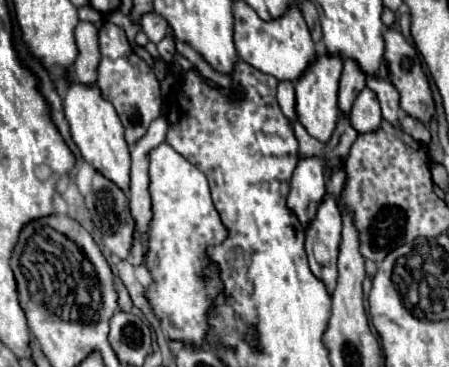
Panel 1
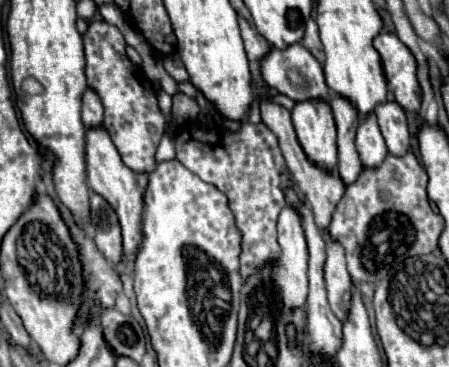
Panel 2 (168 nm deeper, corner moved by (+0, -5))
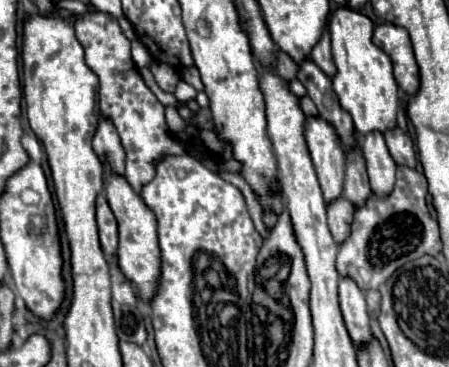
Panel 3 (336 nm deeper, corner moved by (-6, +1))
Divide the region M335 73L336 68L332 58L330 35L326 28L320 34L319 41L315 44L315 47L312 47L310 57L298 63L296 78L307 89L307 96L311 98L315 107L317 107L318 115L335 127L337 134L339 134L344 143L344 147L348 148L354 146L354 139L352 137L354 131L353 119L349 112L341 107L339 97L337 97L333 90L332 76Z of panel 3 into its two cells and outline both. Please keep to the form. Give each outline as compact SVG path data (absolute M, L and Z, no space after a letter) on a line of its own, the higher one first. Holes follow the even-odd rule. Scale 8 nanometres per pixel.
M327 28L323 29L319 41L315 44L315 47L312 47L310 58L327 76L335 75L336 68L332 58L330 35Z
M309 57L298 63L296 78L307 89L307 96L317 107L318 115L335 127L344 147L354 146L353 119L341 107L339 97L332 87L332 77L327 76Z

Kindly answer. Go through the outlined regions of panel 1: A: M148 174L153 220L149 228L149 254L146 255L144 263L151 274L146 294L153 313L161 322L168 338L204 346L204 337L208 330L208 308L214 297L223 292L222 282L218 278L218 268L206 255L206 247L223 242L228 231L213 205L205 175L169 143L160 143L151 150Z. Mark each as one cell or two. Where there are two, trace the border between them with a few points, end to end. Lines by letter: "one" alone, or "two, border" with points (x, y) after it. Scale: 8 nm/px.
A: one

